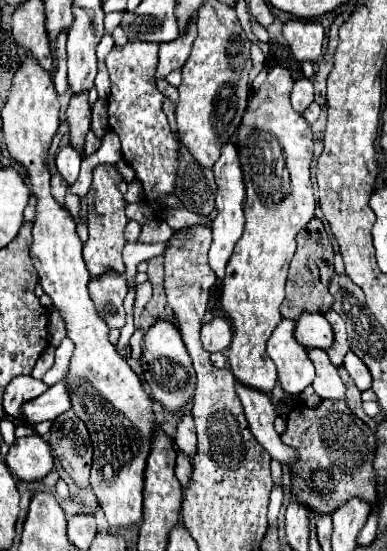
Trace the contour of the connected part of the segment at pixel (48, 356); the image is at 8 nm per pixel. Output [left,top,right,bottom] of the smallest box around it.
[32,345,54,379]

